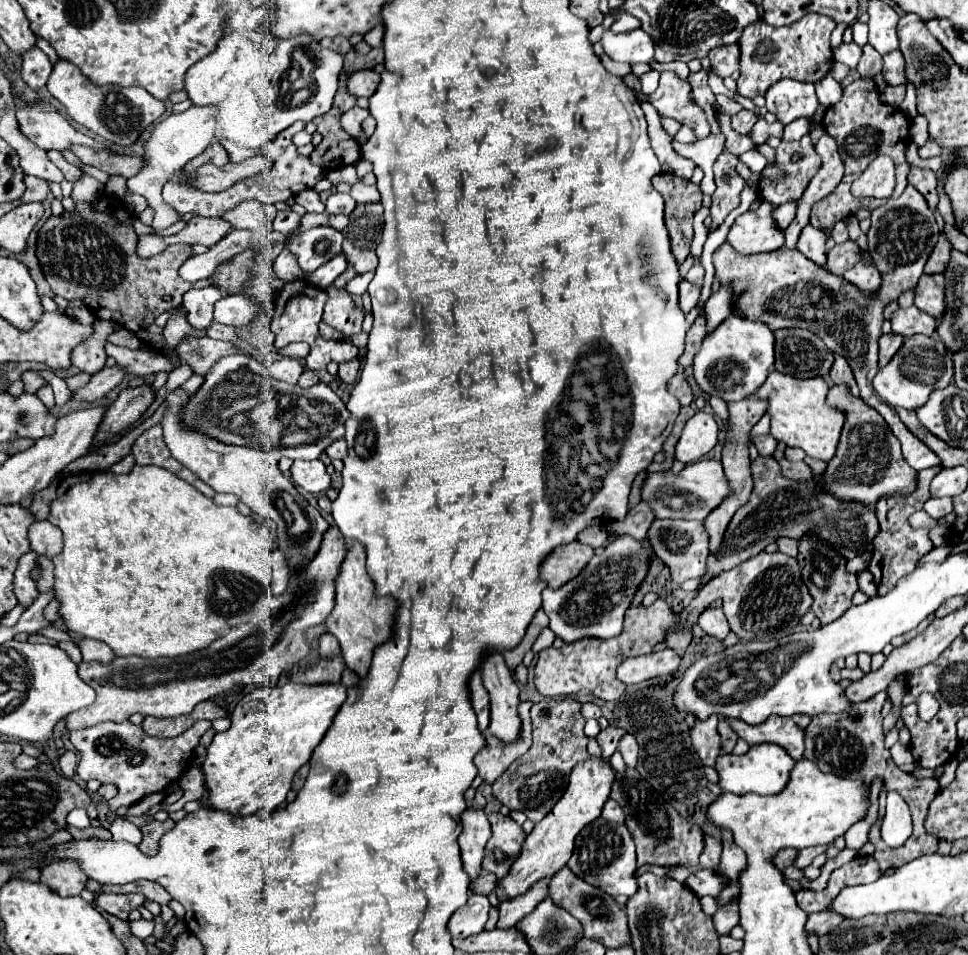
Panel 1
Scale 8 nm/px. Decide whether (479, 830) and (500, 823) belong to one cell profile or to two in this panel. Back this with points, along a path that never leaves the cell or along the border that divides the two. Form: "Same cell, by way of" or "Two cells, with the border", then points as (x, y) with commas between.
Two cells, with the border (482, 869), (483, 860), (485, 859), (485, 846), (487, 845), (487, 842), (489, 842), (492, 836), (492, 830), (490, 827), (488, 817)

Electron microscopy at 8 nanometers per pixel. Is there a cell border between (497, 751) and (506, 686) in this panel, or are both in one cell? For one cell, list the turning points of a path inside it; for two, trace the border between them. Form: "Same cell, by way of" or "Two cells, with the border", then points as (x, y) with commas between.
Two cells, with the border (487, 734), (498, 738), (506, 745), (515, 745), (519, 742), (522, 730), (522, 720), (518, 713), (520, 702)

